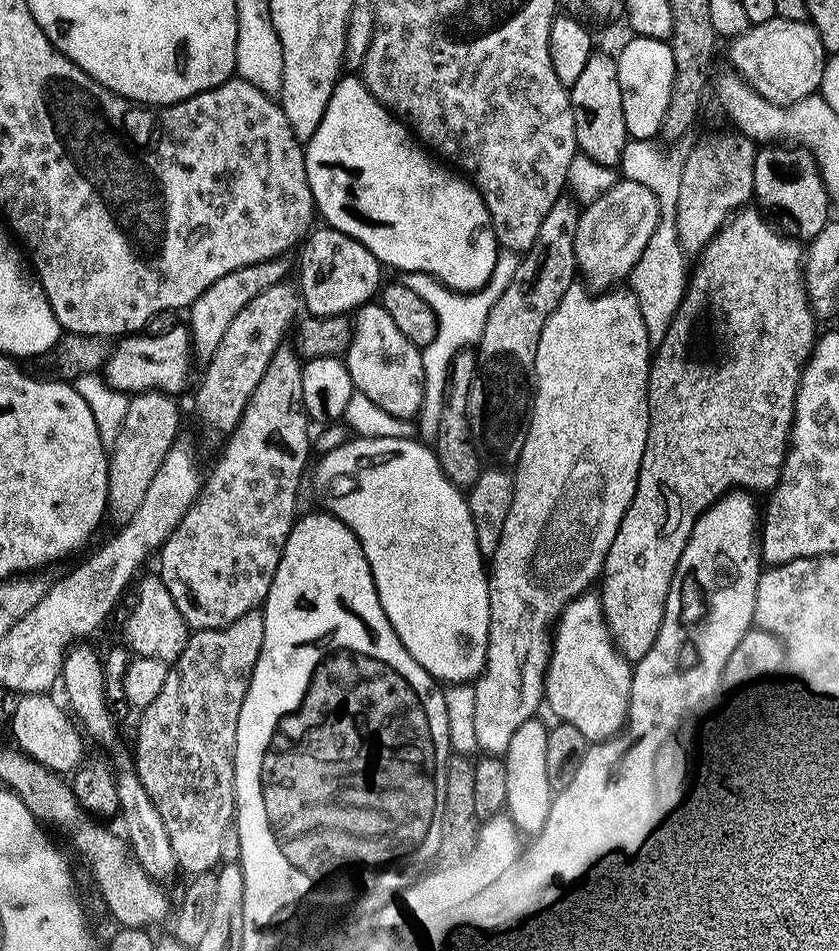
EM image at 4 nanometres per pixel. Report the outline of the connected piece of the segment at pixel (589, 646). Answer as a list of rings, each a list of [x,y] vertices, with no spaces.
[[[585,594],[570,601],[564,613],[554,625],[551,637],[552,650],[548,657],[548,673],[544,675],[544,700],[552,707],[557,721],[582,730],[590,742],[608,740],[624,727],[628,719],[630,686],[632,685],[633,665],[625,660],[612,642],[608,633],[608,623],[604,620],[604,608],[596,594]]]

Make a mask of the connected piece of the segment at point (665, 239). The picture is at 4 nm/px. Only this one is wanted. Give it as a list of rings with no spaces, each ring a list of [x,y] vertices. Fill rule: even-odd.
[[[629,139],[618,165],[623,179],[642,182],[642,186],[646,186],[650,194],[658,198],[660,207],[658,226],[654,226],[654,234],[650,234],[650,242],[646,242],[646,250],[642,250],[642,258],[638,258],[630,277],[630,291],[638,302],[638,310],[642,310],[642,322],[646,322],[648,343],[652,346],[660,344],[666,330],[670,330],[670,322],[682,302],[690,279],[690,268],[684,265],[686,253],[680,245],[676,225],[678,186],[682,186],[682,166],[686,152],[680,146],[668,146],[666,149],[663,143],[656,143],[660,142],[655,139]]]

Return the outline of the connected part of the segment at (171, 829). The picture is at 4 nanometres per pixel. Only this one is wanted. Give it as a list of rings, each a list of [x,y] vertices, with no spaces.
[[[260,610],[242,614],[221,628],[193,631],[186,642],[186,650],[182,650],[177,660],[171,661],[158,698],[139,713],[134,769],[162,816],[181,873],[211,872],[221,863],[222,842],[233,827],[236,810],[234,758],[238,742],[238,714],[242,714],[242,702],[246,702],[250,678],[262,654],[265,638],[266,622]]]

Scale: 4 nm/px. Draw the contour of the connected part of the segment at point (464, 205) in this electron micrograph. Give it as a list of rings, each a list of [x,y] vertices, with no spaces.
[[[359,75],[340,76],[330,94],[321,124],[306,143],[304,165],[317,213],[380,212],[378,255],[381,265],[388,267],[389,264],[400,274],[425,272],[453,292],[465,294],[479,292],[492,277],[498,259],[498,245],[492,219],[479,190],[463,175],[433,159],[411,131],[377,102]]]

